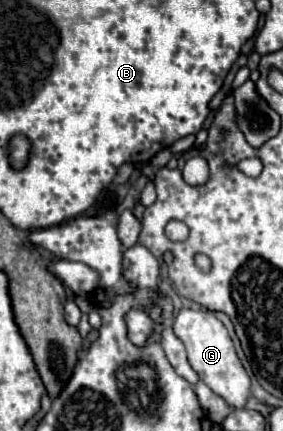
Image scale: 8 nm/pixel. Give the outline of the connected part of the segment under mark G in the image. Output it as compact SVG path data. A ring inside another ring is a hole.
M180 310L180 314L174 318L174 332L184 342L188 352L188 362L200 376L200 380L220 398L226 400L232 408L244 408L250 398L250 378L246 370L242 368L234 344L222 326L222 322L214 316L214 312L208 310Z

